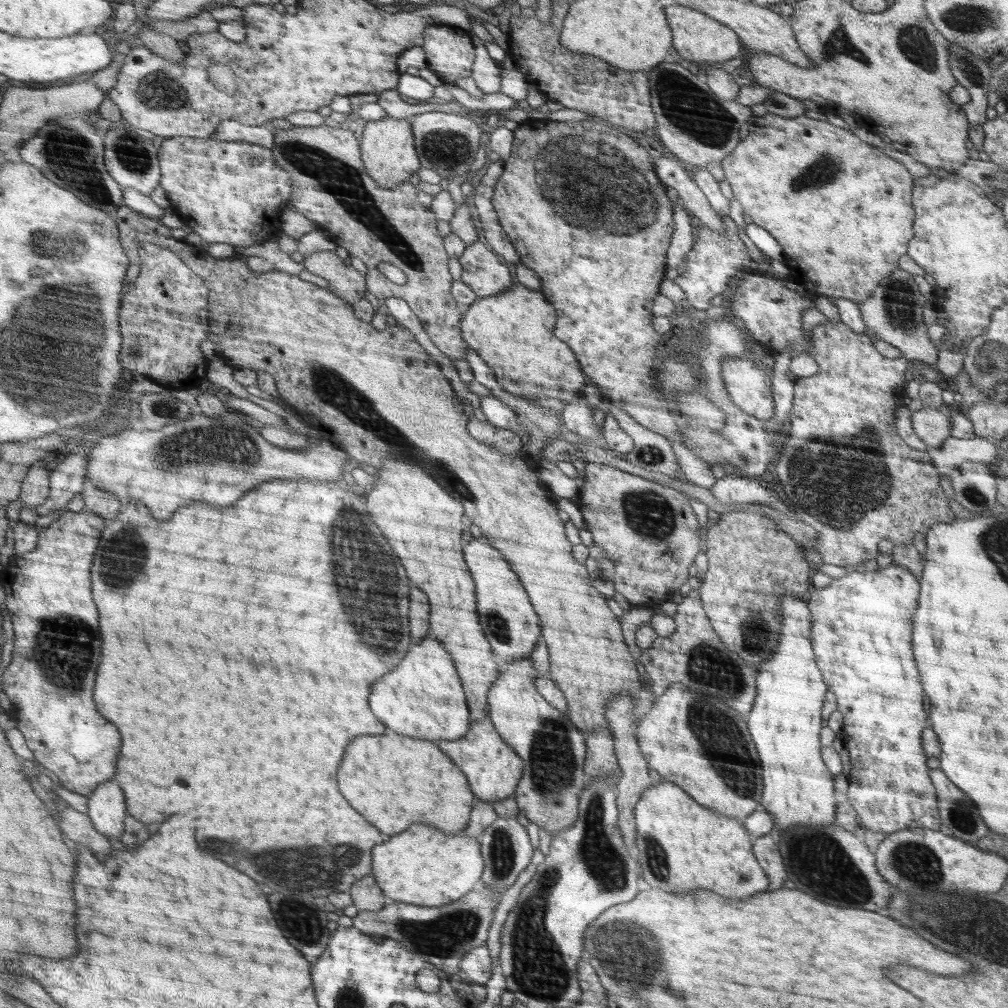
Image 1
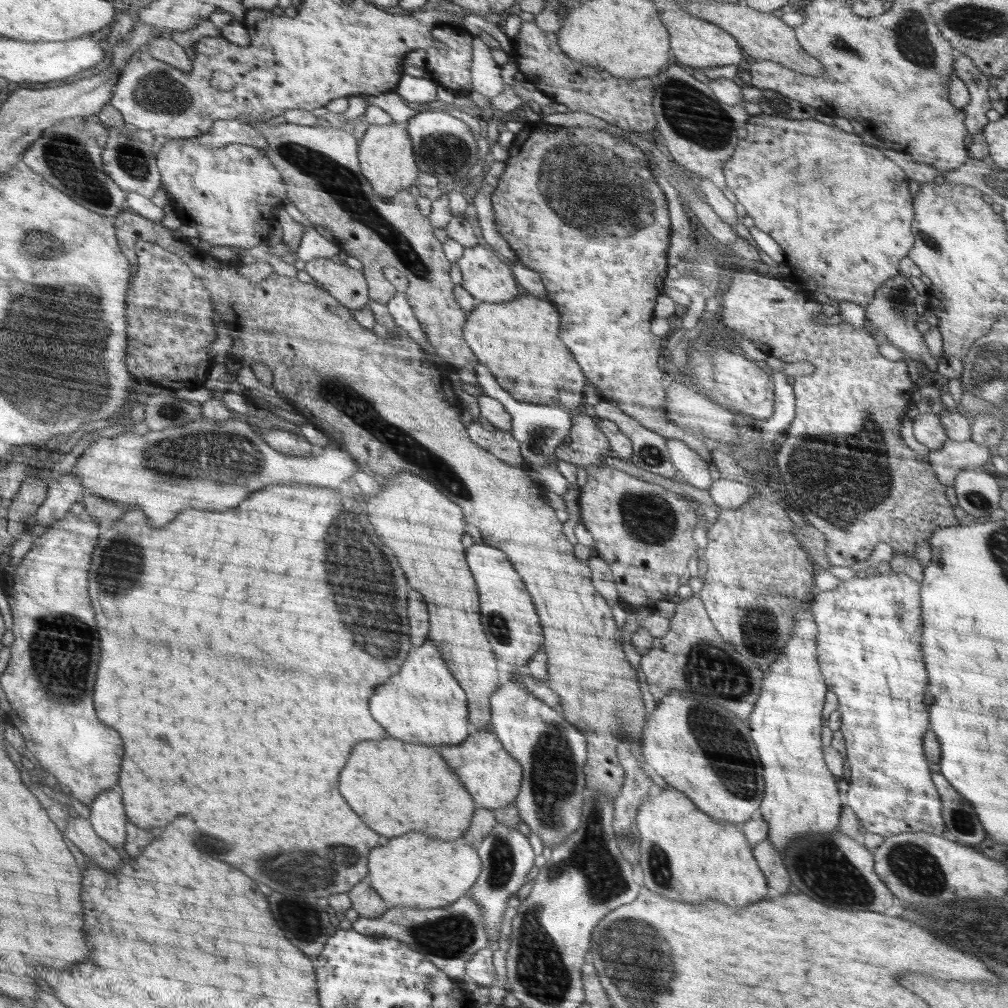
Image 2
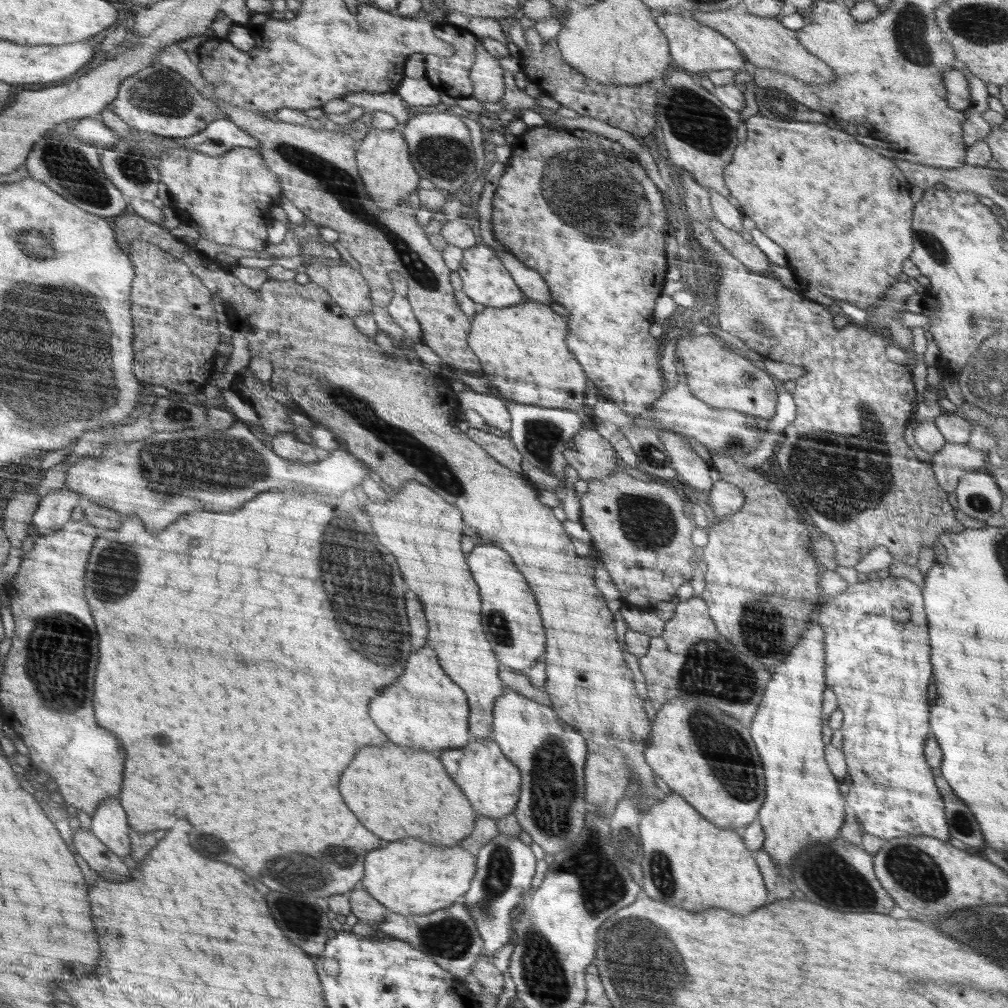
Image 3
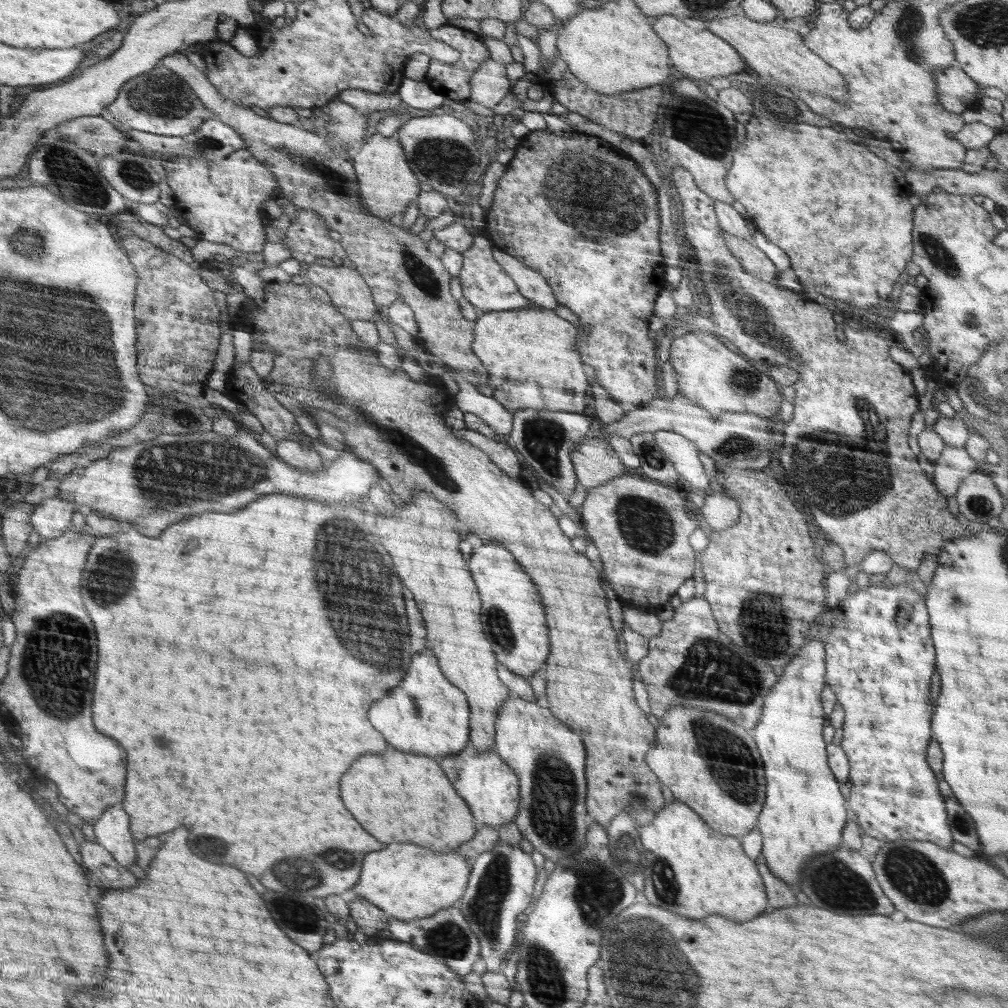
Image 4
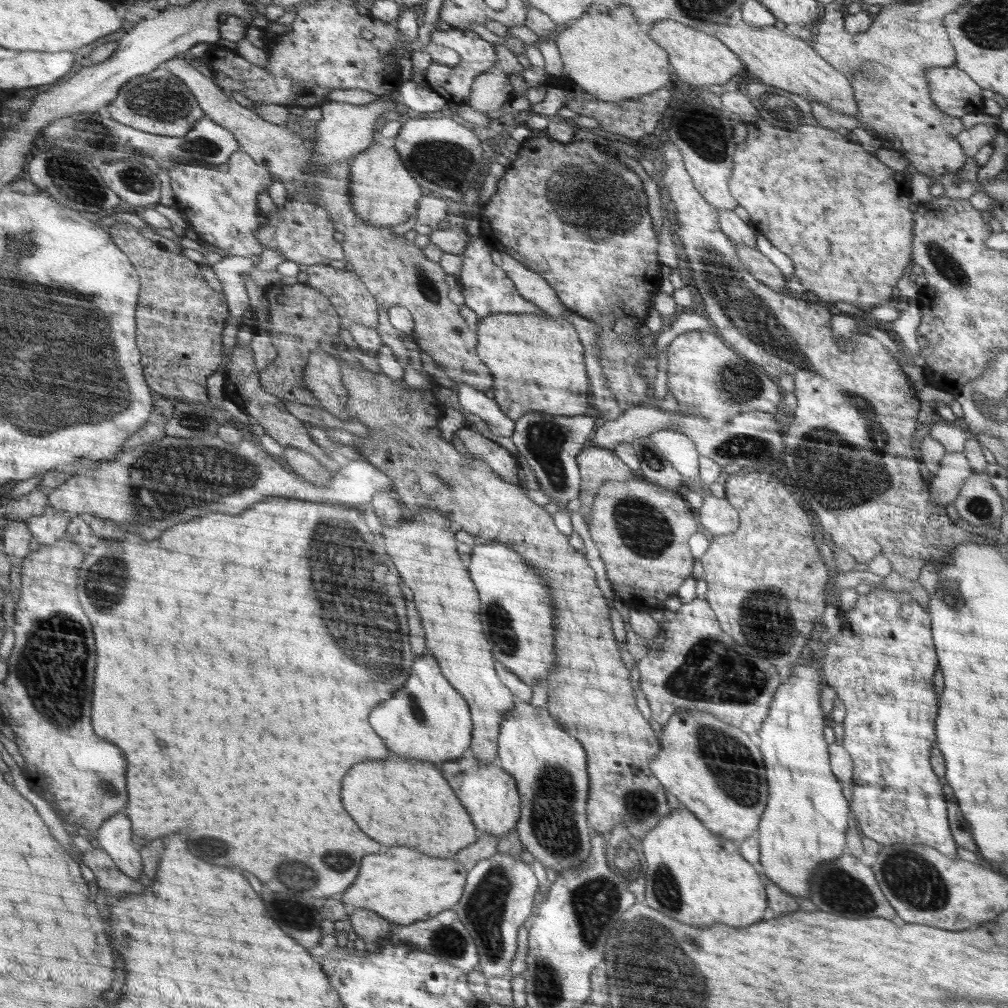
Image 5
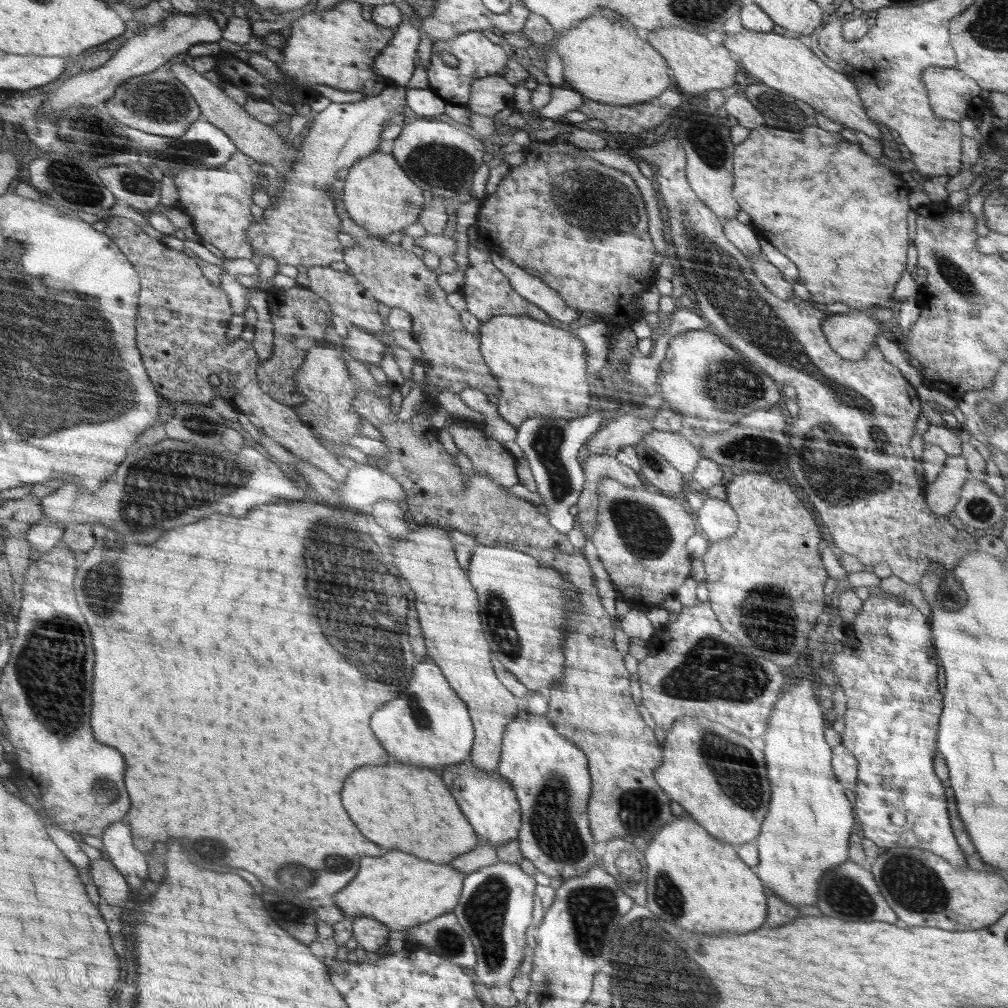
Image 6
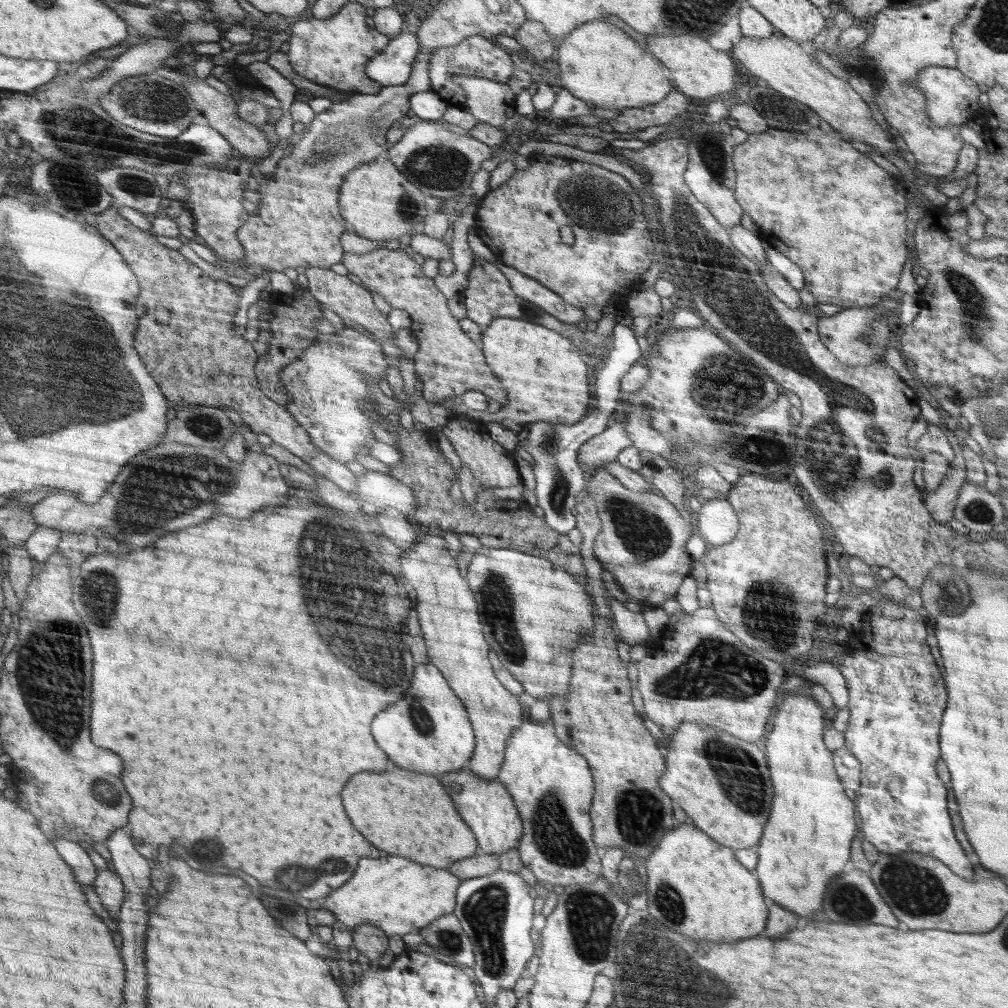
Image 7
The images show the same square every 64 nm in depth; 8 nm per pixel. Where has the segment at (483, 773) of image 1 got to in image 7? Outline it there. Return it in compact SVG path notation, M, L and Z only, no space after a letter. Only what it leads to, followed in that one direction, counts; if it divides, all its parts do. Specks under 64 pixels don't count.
M470 768L450 771L441 776L446 794L452 798L456 811L476 837L477 846L481 851L500 855L502 852L508 852L508 850L519 846L523 832L520 814L516 809L514 799L502 781L486 780L476 776Z

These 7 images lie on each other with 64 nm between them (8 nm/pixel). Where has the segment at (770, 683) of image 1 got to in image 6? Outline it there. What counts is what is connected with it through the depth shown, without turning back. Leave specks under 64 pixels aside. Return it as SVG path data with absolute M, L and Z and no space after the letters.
M802 671L796 676L796 685L785 687L784 696L780 696L772 712L771 722L767 723L764 736L764 752L768 752L768 774L772 779L772 804L764 820L757 842L759 852L758 864L754 872L764 883L767 891L792 906L814 906L816 904L816 888L818 882L830 868L840 866L848 855L851 847L851 832L854 829L852 804L844 796L841 781L835 775L831 758L833 749L826 741L824 732L824 716L820 704L814 696L816 682L812 673Z

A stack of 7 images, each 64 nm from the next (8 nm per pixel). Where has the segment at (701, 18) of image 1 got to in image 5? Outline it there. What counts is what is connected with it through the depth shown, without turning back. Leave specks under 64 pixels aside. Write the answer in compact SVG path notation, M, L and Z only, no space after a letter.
M659 20L652 25L650 35L671 55L671 63L676 71L678 86L688 90L689 86L707 89L710 84L729 86L734 76L744 68L744 63L732 52L723 41L716 36L708 36L702 31L696 31L689 25L683 25L672 20Z

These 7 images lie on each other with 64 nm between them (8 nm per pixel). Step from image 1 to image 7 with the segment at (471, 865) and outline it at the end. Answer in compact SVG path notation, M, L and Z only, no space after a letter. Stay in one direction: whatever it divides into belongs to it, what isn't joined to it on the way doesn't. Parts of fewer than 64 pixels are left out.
M386 856L380 860L360 860L348 884L324 897L322 908L335 916L335 922L352 930L360 924L371 924L386 934L410 934L427 927L441 916L455 910L462 880L448 870L420 866L400 856Z

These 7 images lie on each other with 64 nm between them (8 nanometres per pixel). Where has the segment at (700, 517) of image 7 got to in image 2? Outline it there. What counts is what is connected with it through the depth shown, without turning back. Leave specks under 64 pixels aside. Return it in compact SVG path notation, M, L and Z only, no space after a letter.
M724 478L714 481L707 491L714 504L717 504L722 511L740 508L757 493L757 490L749 484Z

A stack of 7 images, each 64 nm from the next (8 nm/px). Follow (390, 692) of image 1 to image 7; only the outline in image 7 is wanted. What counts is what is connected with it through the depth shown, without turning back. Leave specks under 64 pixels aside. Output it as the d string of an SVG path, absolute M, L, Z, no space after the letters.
M428 662L426 666L416 666L415 676L406 696L392 703L372 722L372 732L376 732L380 748L392 756L390 762L400 768L434 776L460 770L475 750L475 731L470 726L466 707L436 665Z

